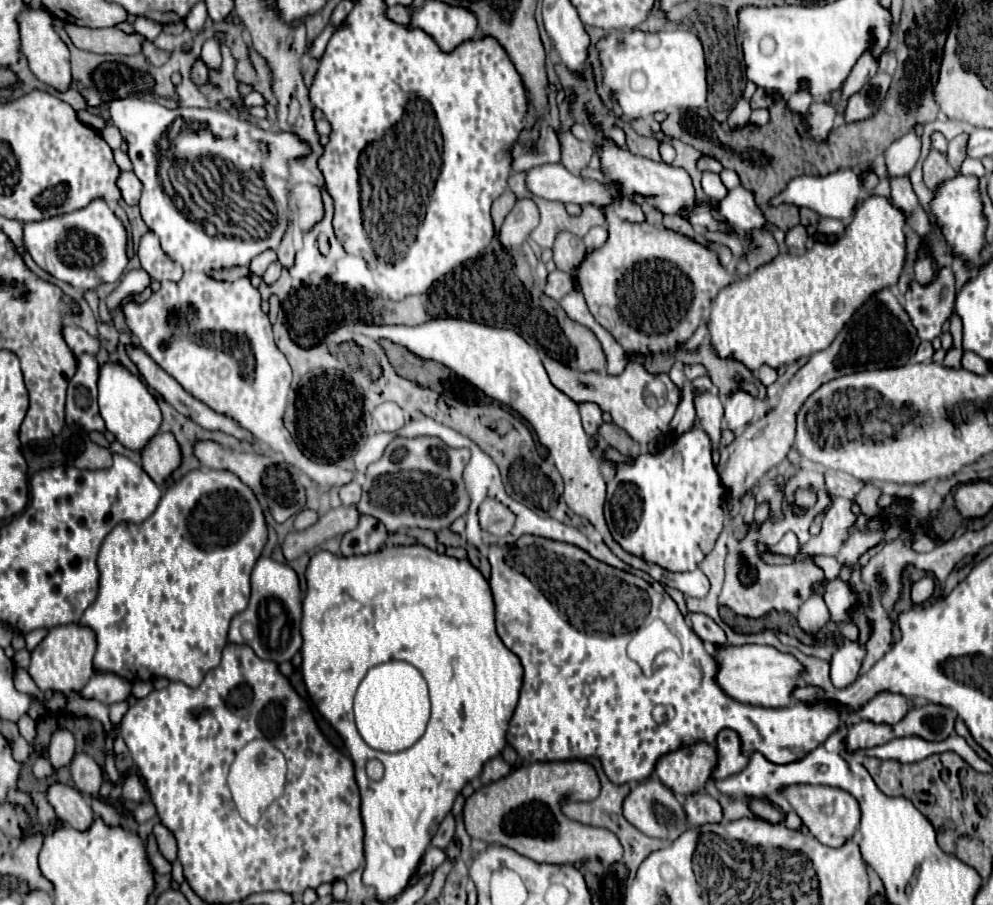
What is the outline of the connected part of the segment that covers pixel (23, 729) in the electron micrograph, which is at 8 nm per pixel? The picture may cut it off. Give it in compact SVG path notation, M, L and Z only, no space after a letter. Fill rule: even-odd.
M22 715L18 719L18 729L20 729L20 735L30 743L34 745L34 739L36 739L36 723L34 719L30 719L28 715Z

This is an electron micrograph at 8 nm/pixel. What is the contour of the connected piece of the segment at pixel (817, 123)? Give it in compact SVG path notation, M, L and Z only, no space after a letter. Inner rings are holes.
M814 101L808 113L810 113L808 117L810 137L814 141L826 141L828 133L834 129L836 123L836 109L826 101Z

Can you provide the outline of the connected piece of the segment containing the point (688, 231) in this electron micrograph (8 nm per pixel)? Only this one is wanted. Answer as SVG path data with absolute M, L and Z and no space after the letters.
M666 215L666 217L664 217L664 227L672 229L672 231L678 231L678 233L682 233L682 235L688 235L688 237L694 235L692 225L690 225L684 217L680 217L680 215Z

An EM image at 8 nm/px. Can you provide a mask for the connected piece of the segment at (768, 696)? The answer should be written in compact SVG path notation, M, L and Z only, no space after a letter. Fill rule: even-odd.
M724 645L716 649L716 661L720 665L716 677L720 687L736 701L760 707L790 707L794 703L792 691L804 673L802 663L794 655L780 653L768 645Z

